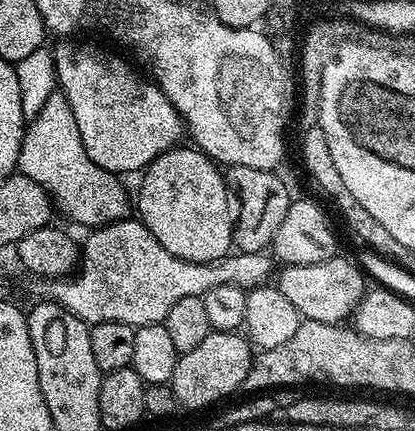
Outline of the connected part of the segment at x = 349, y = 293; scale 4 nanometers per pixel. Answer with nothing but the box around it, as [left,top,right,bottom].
[274,254,366,324]

